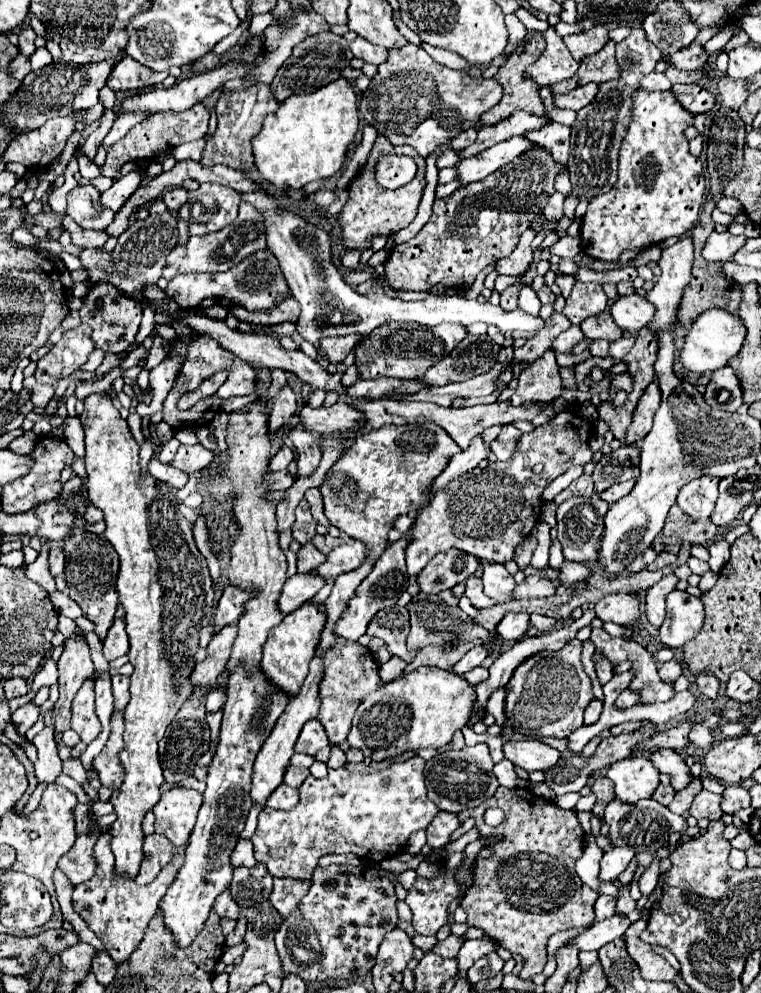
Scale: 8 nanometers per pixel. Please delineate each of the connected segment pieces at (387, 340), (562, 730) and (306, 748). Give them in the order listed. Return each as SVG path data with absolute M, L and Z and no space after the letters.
M385 322L375 332L371 332L369 340L357 348L359 372L363 378L417 378L427 372L433 364L447 358L455 346L467 336L467 328L461 324L439 324L439 326L419 326L409 322Z
M573 638L561 650L543 650L523 660L507 684L505 718L507 724L527 736L565 738L583 726L583 710L591 702L591 678L581 666L581 642Z
M317 718L309 720L299 738L297 738L297 744L295 744L295 752L303 752L303 754L309 754L309 756L315 756L317 750L329 746L329 738L327 738L327 732L323 728L323 724L319 724Z

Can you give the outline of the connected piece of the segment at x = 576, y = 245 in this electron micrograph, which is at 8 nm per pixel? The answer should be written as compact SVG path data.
M571 236L559 238L559 242L551 248L551 254L559 258L575 258L579 252L581 252L581 238L571 238Z

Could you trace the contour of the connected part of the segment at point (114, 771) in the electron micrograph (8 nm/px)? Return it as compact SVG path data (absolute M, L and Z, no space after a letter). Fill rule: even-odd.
M123 710L113 712L111 716L111 736L104 748L95 756L93 766L99 772L99 780L103 786L119 788L123 778L123 767L121 766L118 753L124 745L123 741Z

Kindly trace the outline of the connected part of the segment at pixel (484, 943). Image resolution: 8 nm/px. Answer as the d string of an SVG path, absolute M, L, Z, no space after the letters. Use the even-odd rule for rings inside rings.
M489 936L481 938L481 940L467 940L461 950L459 950L459 956L457 956L457 962L459 962L459 972L465 972L469 970L481 956L485 956L487 952L493 952L497 948L495 940L491 940Z

